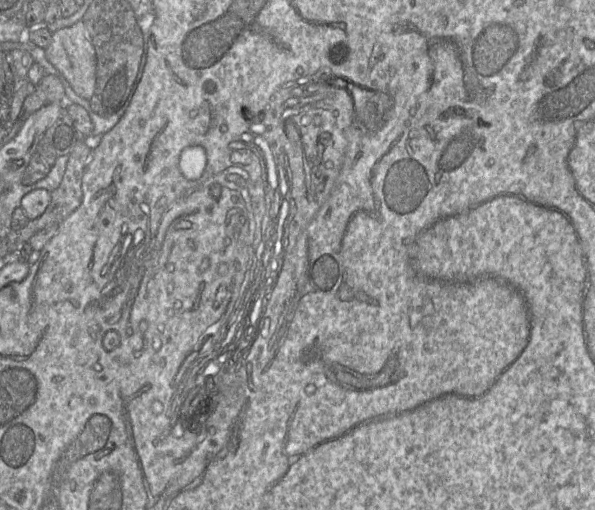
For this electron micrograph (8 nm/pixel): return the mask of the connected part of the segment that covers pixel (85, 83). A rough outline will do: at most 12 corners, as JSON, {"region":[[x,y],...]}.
{"region":[[82,20],[54,32],[45,55],[80,97],[97,56]]}

